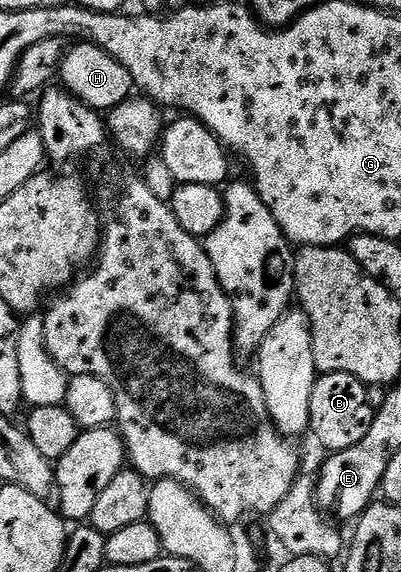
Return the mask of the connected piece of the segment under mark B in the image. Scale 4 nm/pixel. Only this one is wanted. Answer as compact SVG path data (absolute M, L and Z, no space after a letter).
M324 373L315 377L310 400L309 432L314 433L315 439L326 448L327 454L356 447L356 443L368 435L368 427L372 427L375 412L372 403L368 403L366 384L356 379L356 375Z

